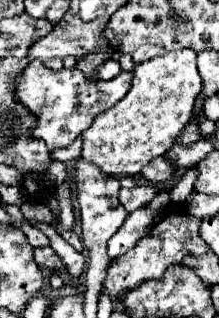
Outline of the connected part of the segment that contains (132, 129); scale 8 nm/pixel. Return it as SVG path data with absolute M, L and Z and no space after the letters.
M192 49L170 51L138 63L132 75L134 81L128 95L106 113L100 113L92 127L82 133L82 157L116 177L138 175L146 163L164 155L174 145L176 135L190 121L192 105L202 89Z

